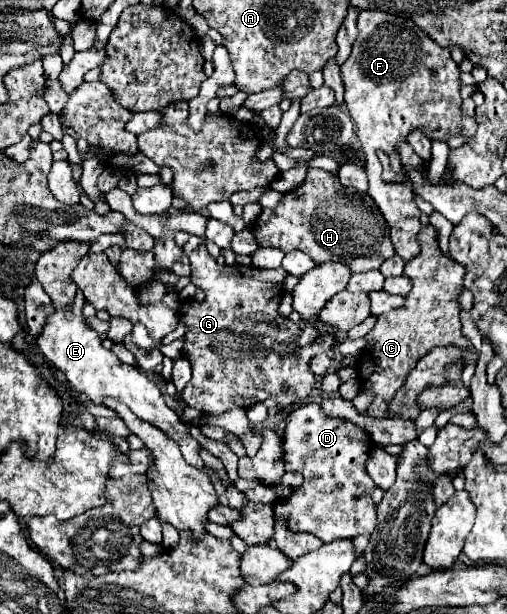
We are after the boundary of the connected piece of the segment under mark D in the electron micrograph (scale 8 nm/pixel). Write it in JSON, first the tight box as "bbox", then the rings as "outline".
{"bbox":[275,402,377,542],"outline":[[[305,402],[287,416],[283,434],[283,462],[287,472],[301,472],[305,482],[293,494],[275,504],[275,514],[291,514],[291,530],[309,532],[323,542],[339,538],[353,540],[359,534],[375,530],[377,514],[371,500],[377,488],[365,472],[365,460],[371,452],[371,436],[343,418],[331,418],[321,412],[319,402]]]}

